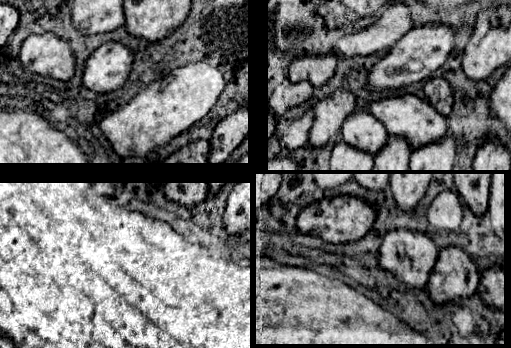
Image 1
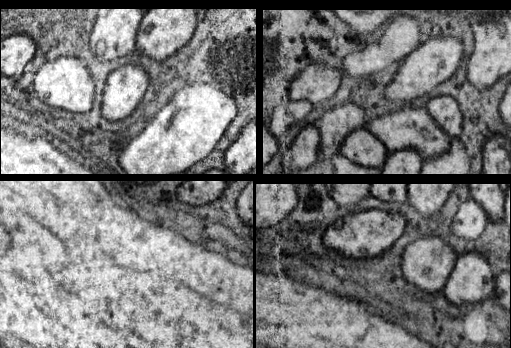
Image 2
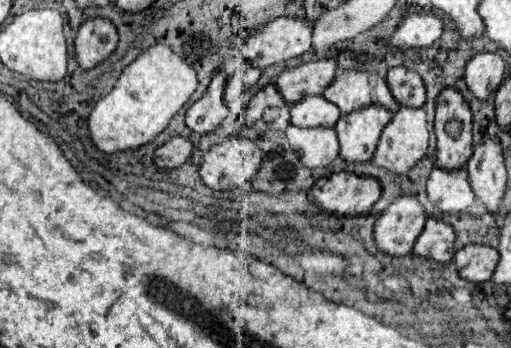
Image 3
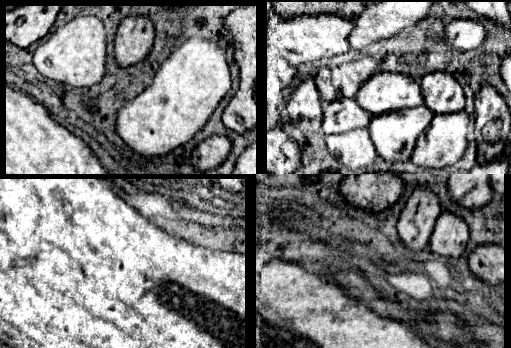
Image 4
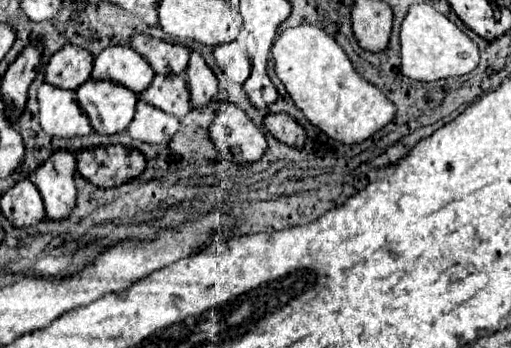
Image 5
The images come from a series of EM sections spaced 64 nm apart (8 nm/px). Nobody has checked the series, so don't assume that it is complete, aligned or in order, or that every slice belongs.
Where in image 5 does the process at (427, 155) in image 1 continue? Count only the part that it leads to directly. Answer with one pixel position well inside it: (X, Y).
(59, 115)

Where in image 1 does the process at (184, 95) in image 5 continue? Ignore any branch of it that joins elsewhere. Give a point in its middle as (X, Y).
(362, 129)

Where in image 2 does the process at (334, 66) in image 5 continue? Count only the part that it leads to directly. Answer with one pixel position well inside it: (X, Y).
(183, 133)

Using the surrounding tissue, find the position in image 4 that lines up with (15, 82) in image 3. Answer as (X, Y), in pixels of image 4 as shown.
(50, 89)

